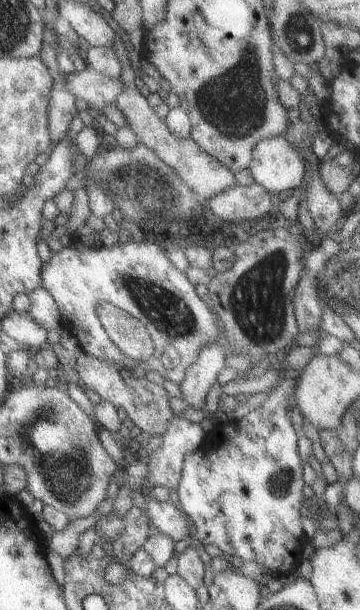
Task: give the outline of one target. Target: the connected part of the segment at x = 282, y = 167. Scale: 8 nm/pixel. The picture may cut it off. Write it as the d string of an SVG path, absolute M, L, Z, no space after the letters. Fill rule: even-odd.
M279 134L254 144L248 168L253 181L277 199L296 188L304 173L301 155Z

